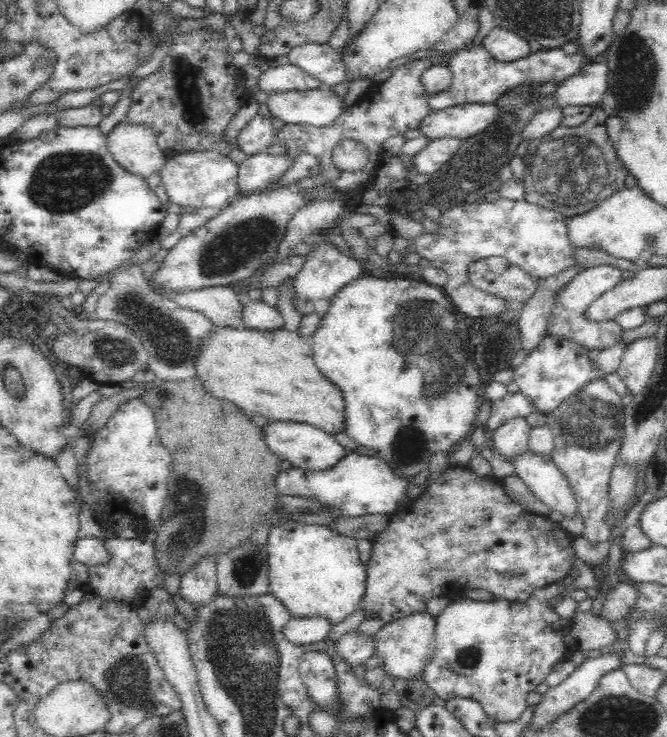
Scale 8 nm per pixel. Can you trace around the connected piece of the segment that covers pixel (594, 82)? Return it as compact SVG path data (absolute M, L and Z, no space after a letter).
M604 62L588 63L574 76L563 80L553 94L551 102L555 106L570 105L598 106L606 90L607 64Z

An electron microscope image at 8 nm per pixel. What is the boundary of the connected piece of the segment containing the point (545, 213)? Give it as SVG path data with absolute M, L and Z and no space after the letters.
M499 190L488 192L481 196L476 202L450 207L441 212L440 231L438 234L422 233L412 239L412 248L420 256L427 258L431 264L447 272L449 278L446 280L444 291L452 301L455 310L466 317L484 318L498 315L508 309L510 298L500 298L488 294L476 288L469 280L468 267L474 261L488 257L502 257L511 263L518 265L530 277L540 280L566 270L575 264L575 252L568 241L568 229L566 229L566 216L563 213L546 207L530 204L526 199L519 201L501 197Z

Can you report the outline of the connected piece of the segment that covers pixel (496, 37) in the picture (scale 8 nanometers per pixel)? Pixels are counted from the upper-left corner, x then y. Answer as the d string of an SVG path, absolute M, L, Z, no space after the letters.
M495 26L481 41L480 45L496 59L510 62L527 57L531 51L528 42L519 34Z

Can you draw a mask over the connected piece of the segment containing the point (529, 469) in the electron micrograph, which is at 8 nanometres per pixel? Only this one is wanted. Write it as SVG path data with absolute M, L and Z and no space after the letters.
M530 452L514 458L516 474L527 487L553 512L561 512L564 518L578 516L577 502L569 480L547 456Z

